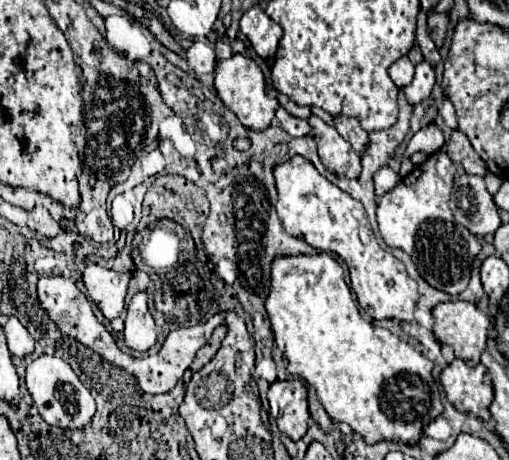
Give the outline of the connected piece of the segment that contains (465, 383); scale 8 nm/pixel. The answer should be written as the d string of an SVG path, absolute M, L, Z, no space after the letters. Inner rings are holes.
M455 358L443 372L441 384L447 400L463 414L473 414L481 420L489 420L489 406L493 402L493 384L485 364L467 366Z

